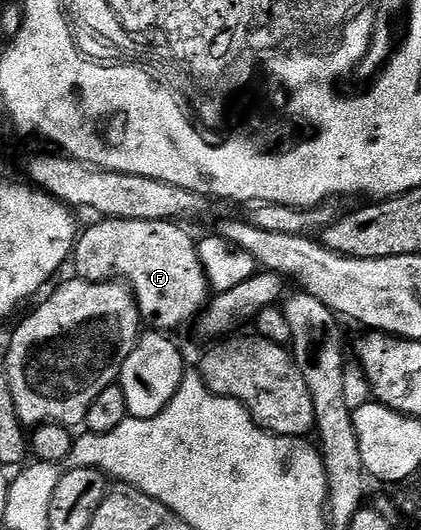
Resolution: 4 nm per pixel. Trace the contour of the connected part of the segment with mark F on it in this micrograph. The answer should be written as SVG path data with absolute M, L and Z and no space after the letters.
M99 218L95 223L88 228L87 231L80 233L75 239L75 248L73 251L73 266L75 262L75 270L80 279L85 282L113 282L120 281L124 283L131 295L135 297L135 302L139 306L139 317L144 327L150 328L155 332L175 332L171 330L179 330L182 326L187 326L196 321L199 315L203 313L204 306L209 301L209 287L207 277L203 272L203 265L199 260L199 248L196 239L190 238L185 231L182 230L182 225L173 222L158 222L157 220L117 220L116 218Z

